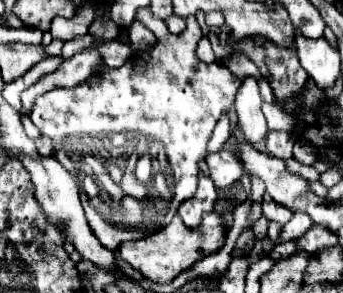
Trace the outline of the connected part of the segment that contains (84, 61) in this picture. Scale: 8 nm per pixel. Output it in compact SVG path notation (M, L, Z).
M81 50L73 58L61 62L61 66L55 72L43 74L31 88L27 88L21 94L21 102L23 102L21 114L23 116L31 114L33 102L39 94L55 90L55 88L73 88L73 86L79 86L81 82L85 82L89 78L89 74L93 74L91 66L95 66L99 62L101 62L101 56L97 54L97 50Z

